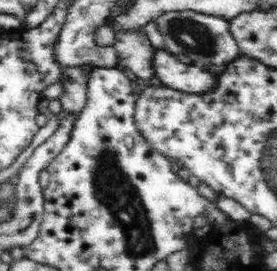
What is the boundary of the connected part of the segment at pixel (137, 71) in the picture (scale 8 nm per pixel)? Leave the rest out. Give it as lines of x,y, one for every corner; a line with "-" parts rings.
117,32
114,48
118,67
143,83
155,77
151,64
154,49
143,32

